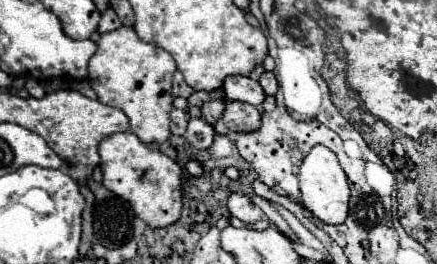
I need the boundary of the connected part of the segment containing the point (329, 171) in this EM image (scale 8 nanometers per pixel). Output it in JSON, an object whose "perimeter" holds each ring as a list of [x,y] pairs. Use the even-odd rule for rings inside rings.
{"perimeter":[[[315,145],[303,159],[299,167],[299,189],[303,207],[311,211],[317,219],[329,225],[339,225],[345,221],[349,209],[349,181],[343,167],[337,161],[337,155],[329,147]]]}

